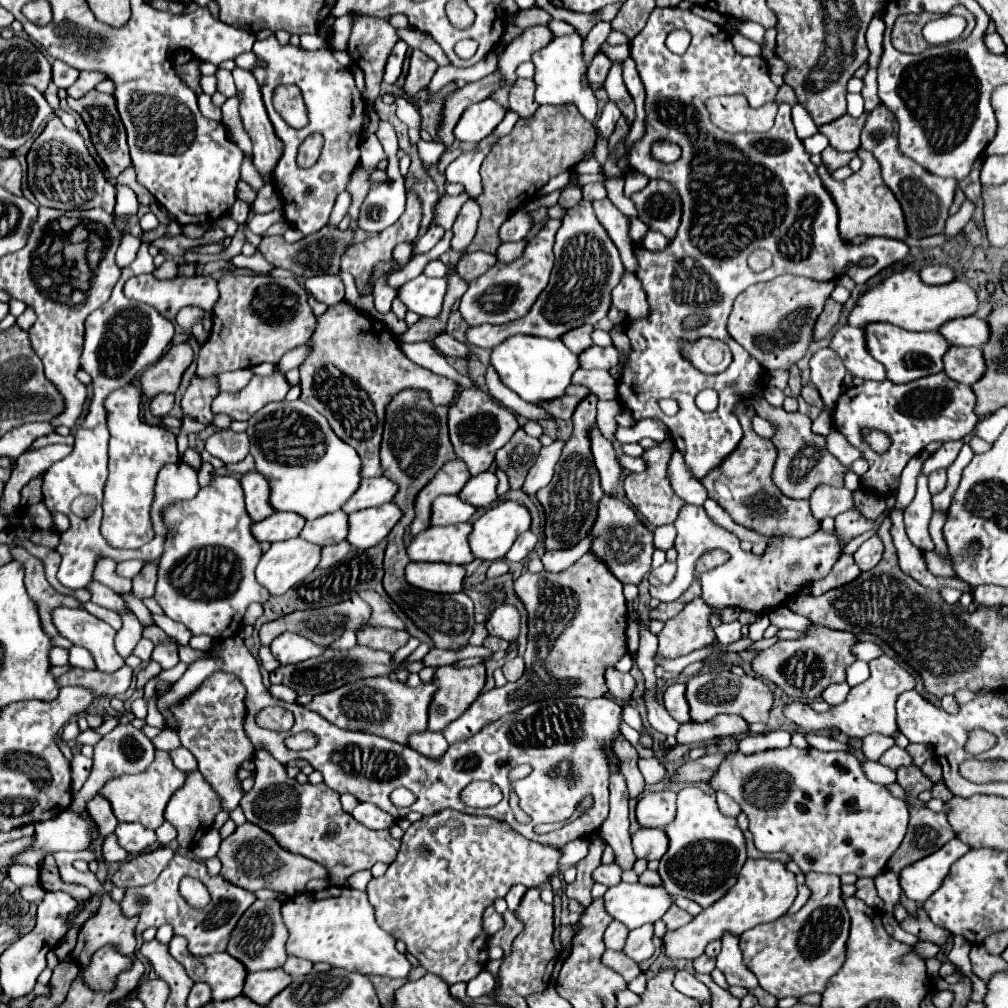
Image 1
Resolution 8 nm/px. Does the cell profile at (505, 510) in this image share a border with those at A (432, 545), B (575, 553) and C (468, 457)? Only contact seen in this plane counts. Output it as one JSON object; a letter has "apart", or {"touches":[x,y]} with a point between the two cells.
{"A":{"touches":[469,543]},"B":"apart","C":"apart"}

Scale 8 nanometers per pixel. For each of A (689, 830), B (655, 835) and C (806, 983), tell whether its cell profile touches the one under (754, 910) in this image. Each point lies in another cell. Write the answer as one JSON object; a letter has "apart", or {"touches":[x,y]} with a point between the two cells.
{"A":{"touches":[730,888]},"B":"apart","C":{"touches":[763,923]}}

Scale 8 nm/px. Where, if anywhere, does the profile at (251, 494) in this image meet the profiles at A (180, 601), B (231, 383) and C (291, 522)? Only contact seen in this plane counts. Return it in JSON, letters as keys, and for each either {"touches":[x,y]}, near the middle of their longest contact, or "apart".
{"A":{"touches":[244,500]},"B":"apart","C":{"touches":[265,517]}}

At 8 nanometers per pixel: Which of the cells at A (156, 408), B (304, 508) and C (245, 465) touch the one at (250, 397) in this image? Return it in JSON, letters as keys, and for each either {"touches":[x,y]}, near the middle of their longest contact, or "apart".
{"A":"apart","B":{"touches":[265,405]},"C":"apart"}

